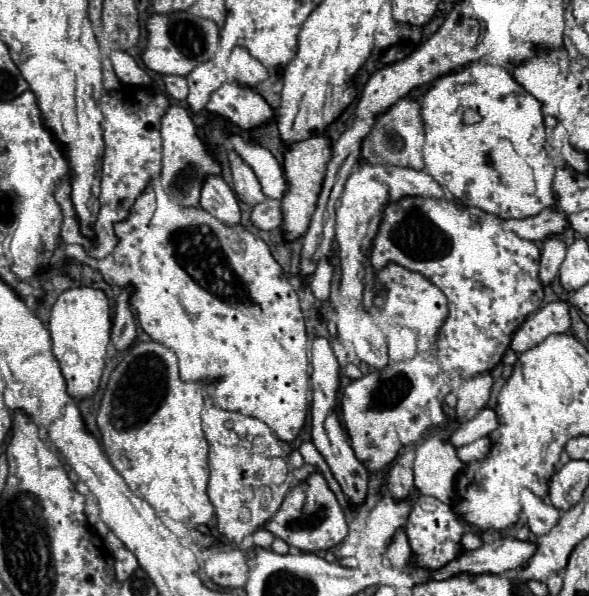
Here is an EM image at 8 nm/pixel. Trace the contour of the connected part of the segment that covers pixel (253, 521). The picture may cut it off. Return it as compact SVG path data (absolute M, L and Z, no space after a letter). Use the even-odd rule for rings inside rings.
M212 404L202 412L202 428L210 444L208 496L216 512L218 532L228 544L238 546L244 536L254 534L278 512L288 494L290 486L286 486L286 474L280 474L270 464L274 458L286 462L288 452L262 420L228 412Z

